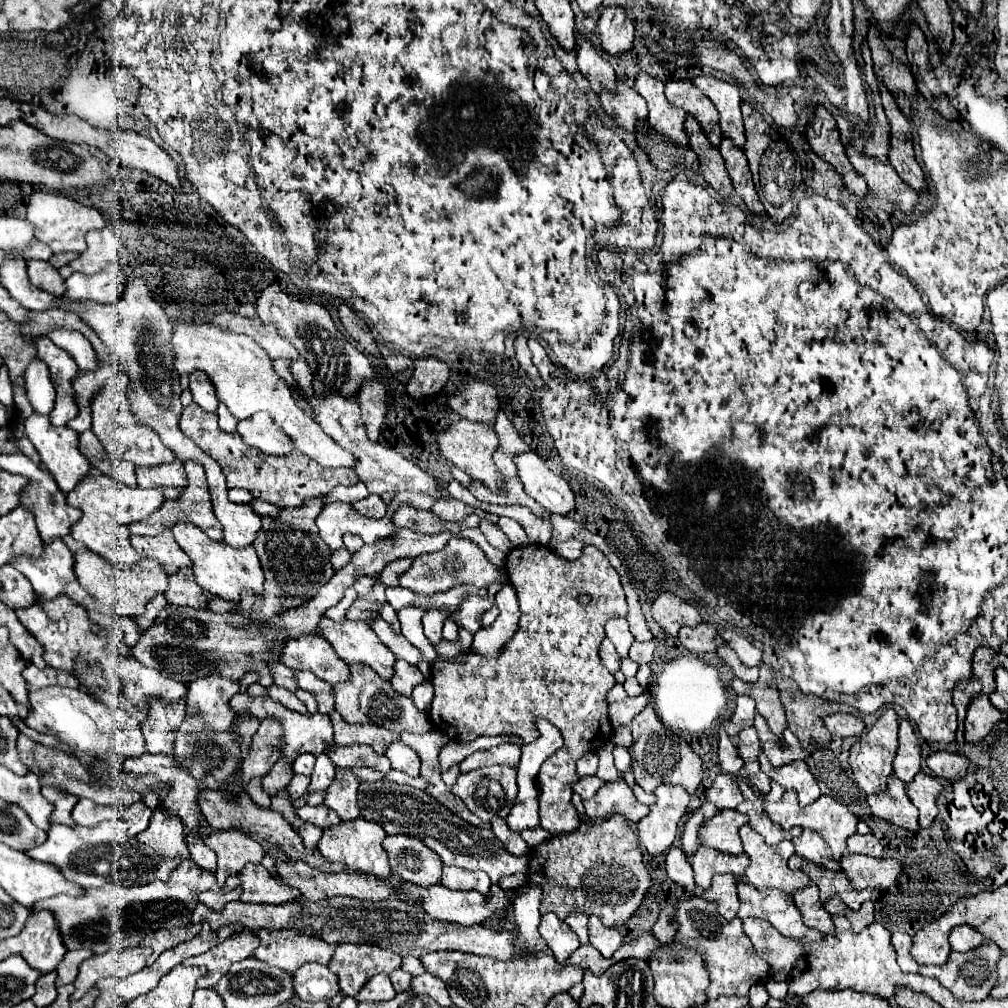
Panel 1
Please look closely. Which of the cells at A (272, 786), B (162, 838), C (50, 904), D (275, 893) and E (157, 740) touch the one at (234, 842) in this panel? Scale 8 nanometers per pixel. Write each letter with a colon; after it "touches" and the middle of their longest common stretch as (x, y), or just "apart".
A: apart
B: apart
C: touches (225, 880)
D: touches (245, 866)
E: apart

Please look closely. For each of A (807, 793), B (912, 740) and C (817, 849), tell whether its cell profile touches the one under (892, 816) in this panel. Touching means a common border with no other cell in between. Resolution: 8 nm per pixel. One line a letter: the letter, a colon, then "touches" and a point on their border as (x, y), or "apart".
A: apart
B: touches (899, 778)
C: apart

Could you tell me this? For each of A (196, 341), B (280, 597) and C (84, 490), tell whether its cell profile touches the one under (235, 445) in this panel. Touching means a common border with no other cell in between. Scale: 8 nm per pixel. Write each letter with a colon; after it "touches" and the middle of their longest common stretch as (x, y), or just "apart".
A: touches (317, 462)
B: touches (294, 507)
C: apart

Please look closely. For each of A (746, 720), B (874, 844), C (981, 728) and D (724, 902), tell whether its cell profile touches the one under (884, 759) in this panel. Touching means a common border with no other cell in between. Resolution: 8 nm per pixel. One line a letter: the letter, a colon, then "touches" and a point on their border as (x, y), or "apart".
A: apart
B: apart
C: apart
D: apart

